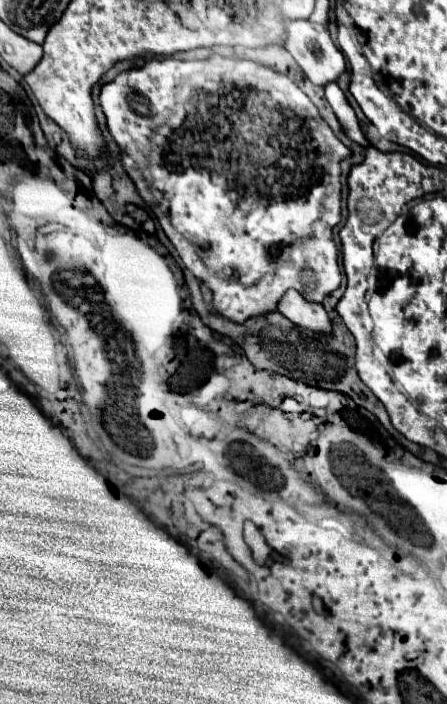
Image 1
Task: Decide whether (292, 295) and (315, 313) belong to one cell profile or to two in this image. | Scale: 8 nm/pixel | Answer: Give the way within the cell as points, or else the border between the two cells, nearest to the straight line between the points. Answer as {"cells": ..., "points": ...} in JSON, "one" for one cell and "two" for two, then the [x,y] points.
{"cells":"one","points":[[313,316]]}

